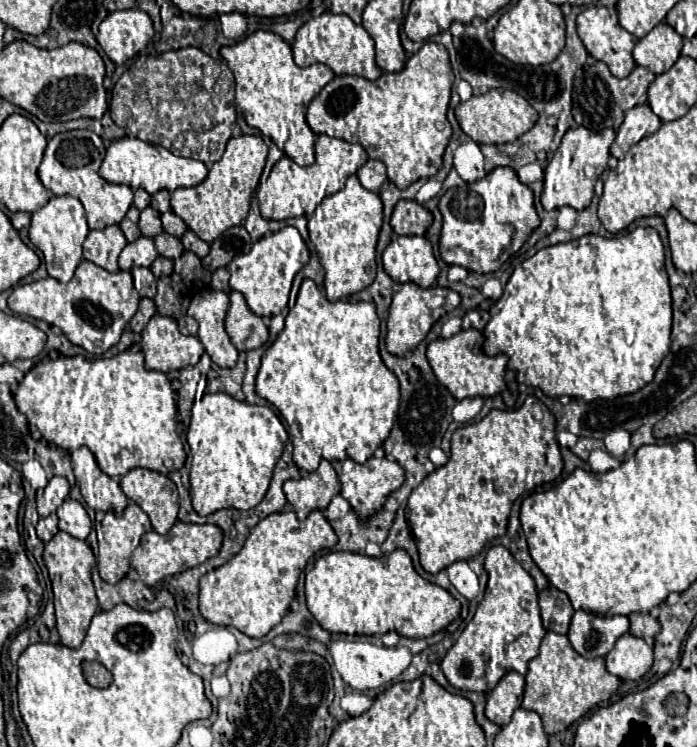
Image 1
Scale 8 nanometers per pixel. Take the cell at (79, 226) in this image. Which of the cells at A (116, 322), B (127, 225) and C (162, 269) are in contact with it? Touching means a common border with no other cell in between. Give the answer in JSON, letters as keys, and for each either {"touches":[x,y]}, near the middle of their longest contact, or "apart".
{"A":{"touches":[70,279]},"B":"apart","C":"apart"}

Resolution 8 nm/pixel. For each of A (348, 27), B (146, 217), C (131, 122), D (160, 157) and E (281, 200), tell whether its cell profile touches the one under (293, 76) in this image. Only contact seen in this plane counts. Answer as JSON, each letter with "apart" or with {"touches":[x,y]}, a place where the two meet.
{"A":{"touches":[311,64]},"B":"apart","C":{"touches":[234,83]},"D":"apart","E":{"touches":[304,165]}}

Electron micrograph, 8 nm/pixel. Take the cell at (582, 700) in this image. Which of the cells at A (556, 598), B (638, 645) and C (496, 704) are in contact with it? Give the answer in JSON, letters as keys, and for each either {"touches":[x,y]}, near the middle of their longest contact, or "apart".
{"A":{"touches":[556,633]},"B":{"touches":[609,672]},"C":{"touches":[523,691]}}

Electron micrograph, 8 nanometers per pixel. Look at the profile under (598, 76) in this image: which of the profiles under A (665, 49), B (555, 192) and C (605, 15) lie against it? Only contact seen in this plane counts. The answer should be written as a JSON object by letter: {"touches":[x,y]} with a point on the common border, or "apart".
{"A":{"touches":[647,68]},"B":{"touches":[595,131]},"C":{"touches":[612,73]}}

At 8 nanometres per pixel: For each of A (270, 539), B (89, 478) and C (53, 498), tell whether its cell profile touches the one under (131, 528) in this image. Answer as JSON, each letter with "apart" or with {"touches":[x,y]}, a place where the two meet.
{"A":"apart","B":{"touches":[115,512]},"C":"apart"}

